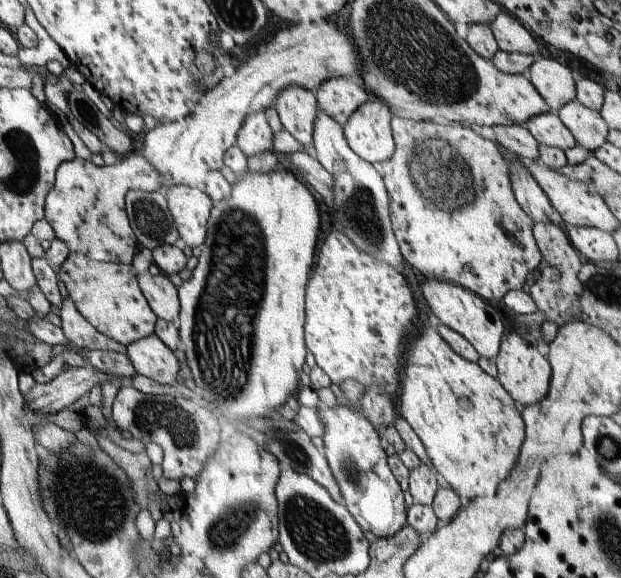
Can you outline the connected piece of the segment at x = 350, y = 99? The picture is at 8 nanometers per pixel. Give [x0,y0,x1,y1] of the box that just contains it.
[315,76,372,126]

